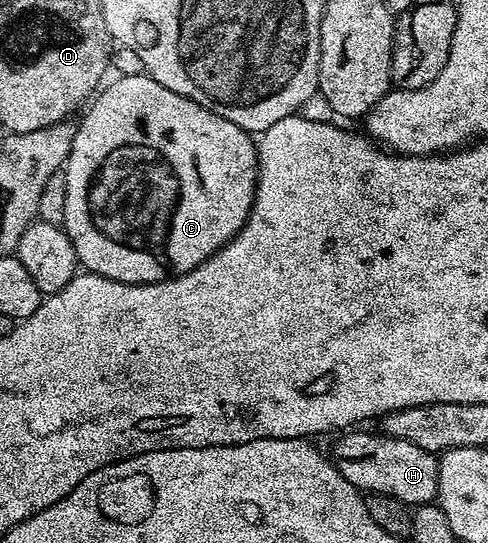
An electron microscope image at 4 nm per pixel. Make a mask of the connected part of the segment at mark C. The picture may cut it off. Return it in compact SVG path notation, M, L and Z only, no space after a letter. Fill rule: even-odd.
M120 75L111 85L109 84L94 97L93 103L82 113L83 121L78 121L75 130L73 146L65 165L67 189L62 227L67 229L67 236L73 242L80 265L86 271L96 272L99 276L113 278L126 284L152 284L191 272L197 266L201 266L201 262L209 259L218 248L227 245L241 230L247 215L251 213L255 201L255 179L259 177L256 141L252 133L241 130L241 126L233 126L229 118L221 118L221 114L213 114L213 110L205 110L205 106L181 94L173 94L173 90L165 90L165 86L158 84L149 75Z

